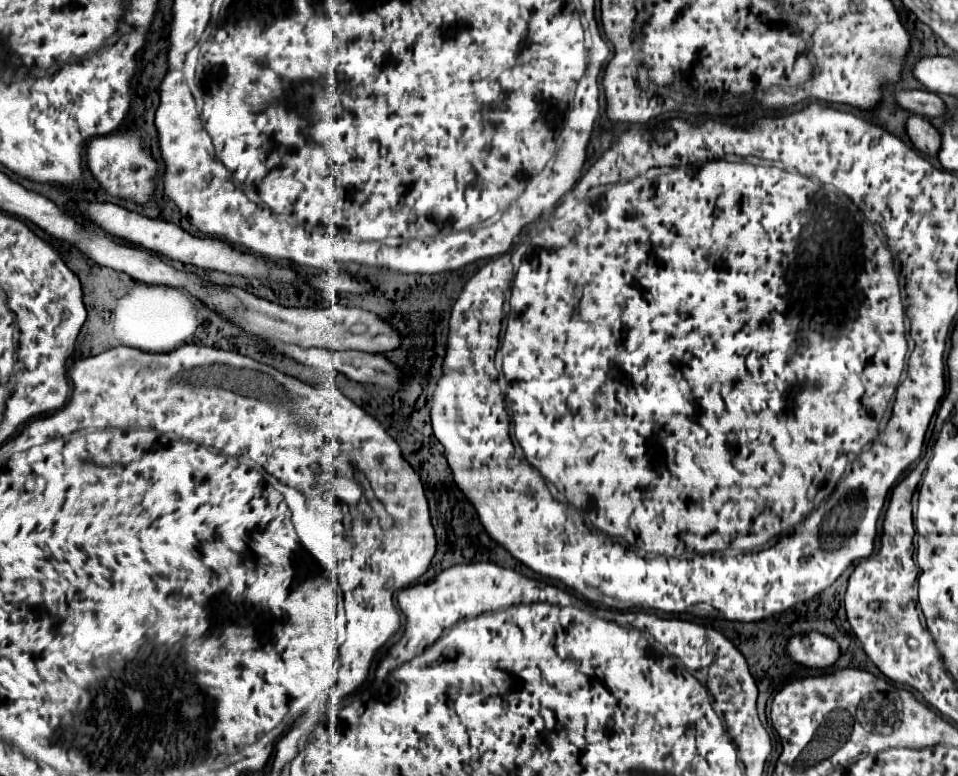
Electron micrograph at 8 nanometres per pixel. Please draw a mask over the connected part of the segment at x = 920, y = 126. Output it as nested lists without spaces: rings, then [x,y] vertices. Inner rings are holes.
[[[911,115],[907,121],[907,133],[909,133],[915,149],[919,149],[925,155],[937,157],[939,147],[941,147],[941,135],[927,119],[923,119],[919,115]]]

